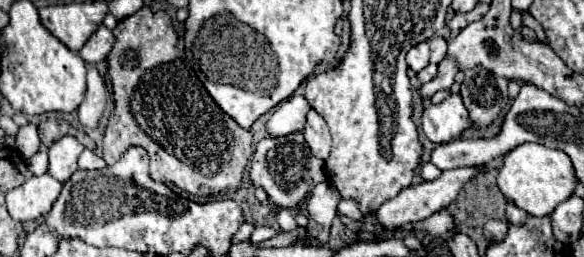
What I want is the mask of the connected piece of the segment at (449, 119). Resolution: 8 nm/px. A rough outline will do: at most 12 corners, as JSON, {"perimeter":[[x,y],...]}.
{"perimeter":[[459,93],[423,111],[423,133],[441,145],[469,129]]}

